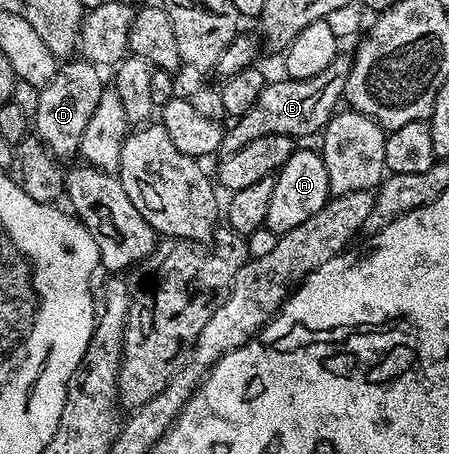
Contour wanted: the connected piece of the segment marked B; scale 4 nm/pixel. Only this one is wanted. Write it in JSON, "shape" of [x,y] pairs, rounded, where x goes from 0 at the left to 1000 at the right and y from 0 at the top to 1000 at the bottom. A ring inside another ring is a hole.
{"shape":[[[759,117],[737,134],[737,143],[728,143],[728,152],[719,152],[719,161],[710,161],[697,174],[626,170],[619,183],[592,181],[586,205],[577,205],[577,222],[568,222],[568,231],[559,231],[550,249],[535,253],[519,282],[512,278],[503,286],[492,313],[492,333],[501,341],[514,341],[541,328],[541,319],[559,319],[559,311],[570,311],[575,302],[595,302],[612,293],[664,302],[722,291],[753,242],[751,225],[757,218],[762,225],[784,150],[784,128],[775,119],[768,123],[768,117]]]}

